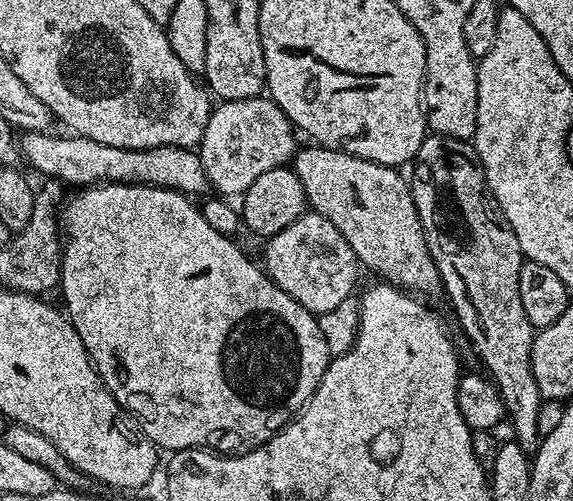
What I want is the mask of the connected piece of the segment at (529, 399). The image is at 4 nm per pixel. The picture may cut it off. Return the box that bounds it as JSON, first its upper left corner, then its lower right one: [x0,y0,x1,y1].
[409,135,543,455]

